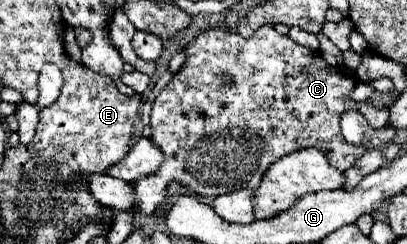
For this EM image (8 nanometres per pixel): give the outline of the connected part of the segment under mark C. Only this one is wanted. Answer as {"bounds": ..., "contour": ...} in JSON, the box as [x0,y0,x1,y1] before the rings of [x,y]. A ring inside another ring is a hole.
{"bounds":[129,26,389,216],"contour":[[[261,26],[251,38],[243,38],[237,32],[221,28],[207,30],[187,44],[185,56],[187,60],[177,76],[161,90],[161,94],[153,102],[153,132],[149,140],[163,152],[163,162],[155,174],[131,182],[133,208],[129,208],[129,212],[133,216],[137,212],[145,216],[153,214],[165,198],[167,186],[171,182],[179,182],[181,186],[189,188],[191,194],[199,194],[209,200],[227,194],[229,190],[255,190],[261,184],[265,170],[269,170],[273,162],[277,162],[285,154],[309,146],[327,152],[329,164],[345,172],[357,158],[363,156],[365,148],[345,142],[339,128],[341,114],[349,108],[355,108],[367,118],[369,126],[373,128],[383,128],[389,120],[389,108],[377,108],[369,102],[351,100],[349,92],[357,86],[353,74],[349,76],[345,70],[341,72],[339,66],[327,64],[319,52],[295,44],[289,36],[281,36],[273,26]],[[223,74],[229,74],[235,84],[225,86],[221,82]]]}

